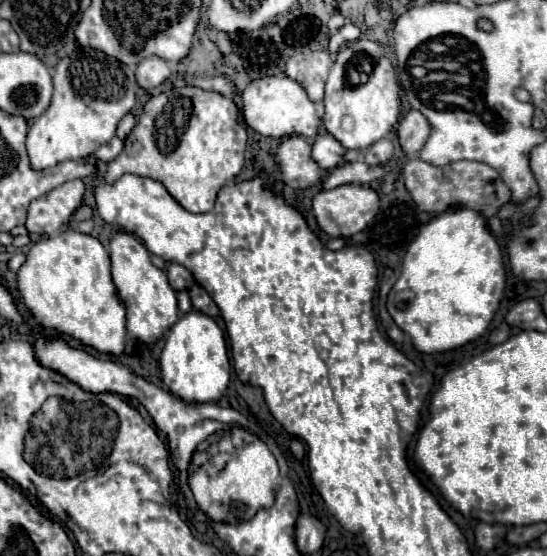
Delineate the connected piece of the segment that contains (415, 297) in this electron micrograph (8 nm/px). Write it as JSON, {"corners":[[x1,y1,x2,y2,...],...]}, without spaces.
{"corners":[[474,209,438,213,418,231,402,259,402,275,388,295,388,313,412,337,422,353,448,351,480,337,496,309,506,285,502,251,488,221]]}

